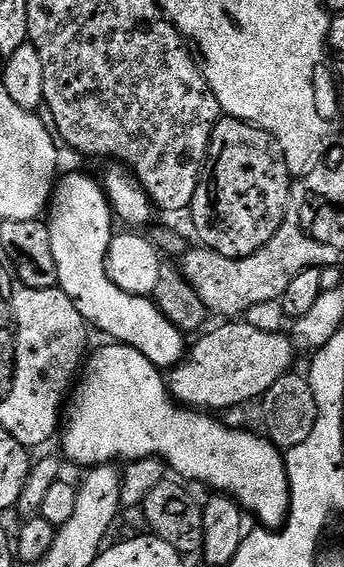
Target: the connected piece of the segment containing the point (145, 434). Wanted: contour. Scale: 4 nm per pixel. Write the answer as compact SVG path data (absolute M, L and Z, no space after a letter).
M110 342L107 345L107 348L100 349L94 357L91 355L85 361L80 379L69 397L68 407L64 412L64 427L60 432L62 448L67 456L65 459L79 464L82 470L118 462L114 460L122 460L121 462L155 458L165 460L169 471L175 477L183 476L178 478L207 484L208 487L214 488L210 490L215 493L231 496L242 508L243 513L254 512L261 527L271 530L281 528L290 517L290 483L286 473L285 455L277 445L265 435L257 436L254 432L225 428L213 415L202 410L191 410L179 404L171 396L163 373L152 362L148 362L148 358L140 354L140 350L117 342Z

